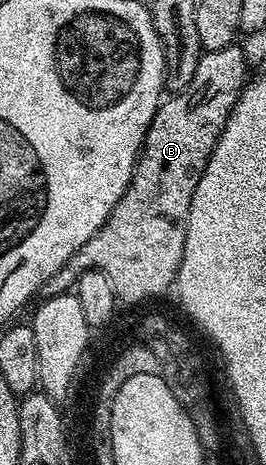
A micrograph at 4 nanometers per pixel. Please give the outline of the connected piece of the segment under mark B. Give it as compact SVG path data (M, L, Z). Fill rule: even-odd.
M239 45L203 51L200 54L197 70L193 72L193 81L189 81L185 89L174 92L160 102L157 113L143 138L143 148L139 150L139 160L135 163L125 193L119 198L117 205L113 205L101 229L97 229L97 233L93 233L93 237L89 237L89 241L85 241L85 245L77 249L75 256L61 270L53 277L49 277L49 281L42 289L44 296L70 292L75 286L75 280L86 271L105 273L105 277L109 277L113 285L116 296L122 302L124 299L127 305L132 305L135 300L155 294L156 291L166 287L168 280L179 273L179 266L183 260L185 229L189 221L189 205L193 201L193 189L197 189L197 181L201 181L201 173L205 173L205 165L248 79L247 59L243 56Z

